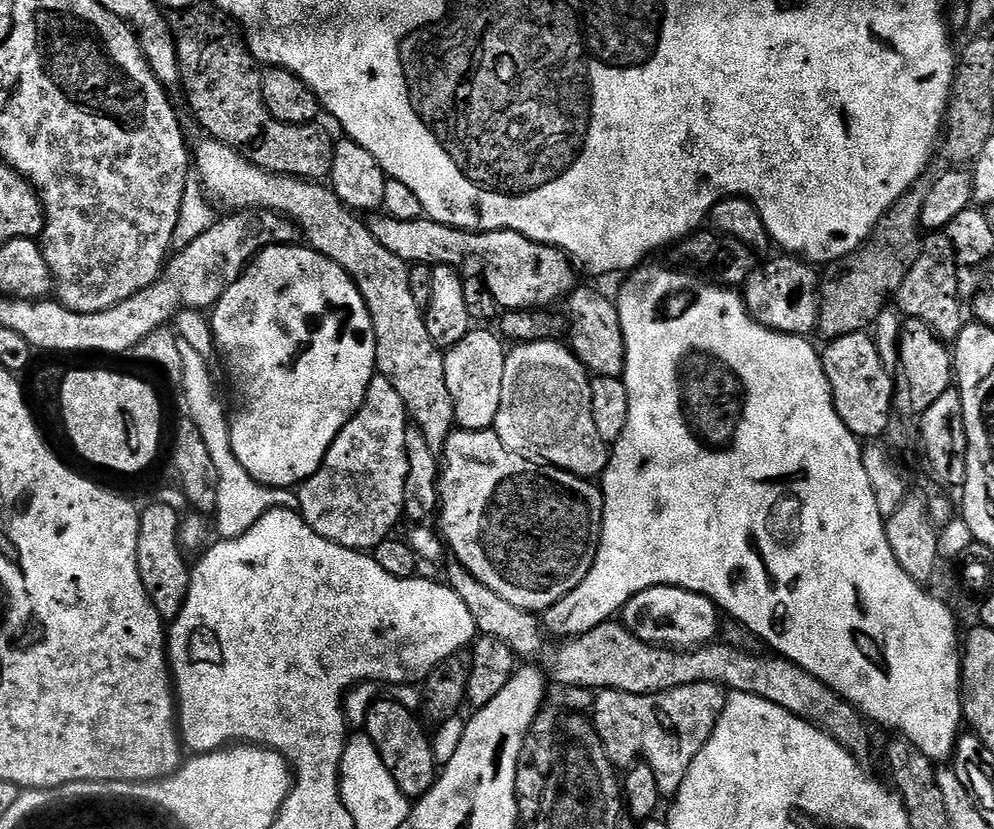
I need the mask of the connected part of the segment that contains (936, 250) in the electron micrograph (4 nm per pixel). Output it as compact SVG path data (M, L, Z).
M925 235L920 242L918 258L914 266L910 266L910 274L906 274L902 286L896 292L895 307L901 317L926 322L926 326L934 330L939 340L955 342L966 323L966 308L960 305L960 275L962 272L947 235Z

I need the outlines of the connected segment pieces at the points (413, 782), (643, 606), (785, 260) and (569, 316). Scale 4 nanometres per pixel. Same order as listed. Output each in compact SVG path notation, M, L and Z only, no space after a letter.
M387 698L377 700L368 711L366 735L374 742L378 754L382 754L382 762L386 762L390 778L398 782L398 790L402 790L404 796L419 798L431 790L438 779L438 760L434 755L434 744L406 705Z
M658 586L642 590L622 609L622 623L635 636L645 640L647 644L658 644L677 650L691 650L713 643L721 629L721 621L721 613L711 600L685 588Z
M780 254L777 260L768 260L765 264L763 261L742 286L742 295L748 313L771 332L808 338L813 335L811 332L817 331L820 321L822 276L809 261L791 254Z
M580 286L567 297L567 304L566 320L570 325L570 336L572 332L572 340L570 339L572 353L583 362L592 376L623 377L626 346L622 334L622 322L618 318L615 303L592 288Z

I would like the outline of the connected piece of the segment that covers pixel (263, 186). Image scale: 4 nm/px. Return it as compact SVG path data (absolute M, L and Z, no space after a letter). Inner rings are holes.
M204 138L197 148L195 145L194 172L195 175L196 172L200 175L198 183L204 189L204 195L217 209L239 212L241 208L269 208L275 212L283 212L288 219L296 221L306 240L308 236L307 243L311 247L338 266L342 266L342 270L346 270L346 274L352 277L352 281L358 286L372 319L376 339L377 373L385 376L390 386L398 390L411 423L420 428L422 434L426 434L430 450L437 454L443 453L446 442L452 439L454 429L457 427L454 402L450 398L450 390L446 390L444 352L434 342L434 338L430 338L430 330L426 330L425 309L414 302L413 291L410 290L410 268L405 260L390 254L390 250L386 250L386 246L382 246L382 242L374 238L367 223L353 209L345 206L327 183L302 180L299 176L281 176L279 172L268 172L253 164L251 160L247 160L241 152L235 152L230 146L211 138Z

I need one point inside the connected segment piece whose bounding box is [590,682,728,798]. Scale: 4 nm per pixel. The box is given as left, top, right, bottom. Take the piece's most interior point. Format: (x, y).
(665, 730)

